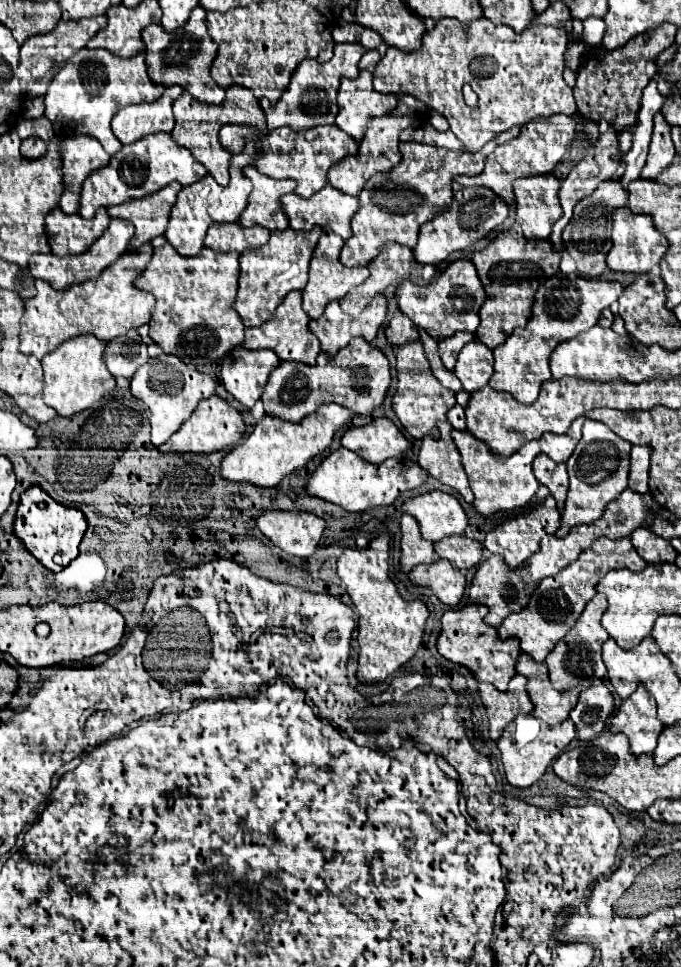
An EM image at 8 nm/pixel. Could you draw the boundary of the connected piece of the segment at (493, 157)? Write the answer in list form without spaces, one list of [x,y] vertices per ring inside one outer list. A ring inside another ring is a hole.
[[[554,114],[554,118],[536,118],[528,122],[526,126],[520,128],[520,136],[498,146],[488,158],[486,158],[486,168],[482,174],[468,178],[460,176],[456,178],[462,186],[486,186],[494,190],[500,198],[510,202],[514,196],[512,194],[512,182],[516,178],[528,178],[528,176],[538,176],[550,172],[566,154],[570,144],[574,142],[578,134],[578,122],[572,116],[566,114]]]

